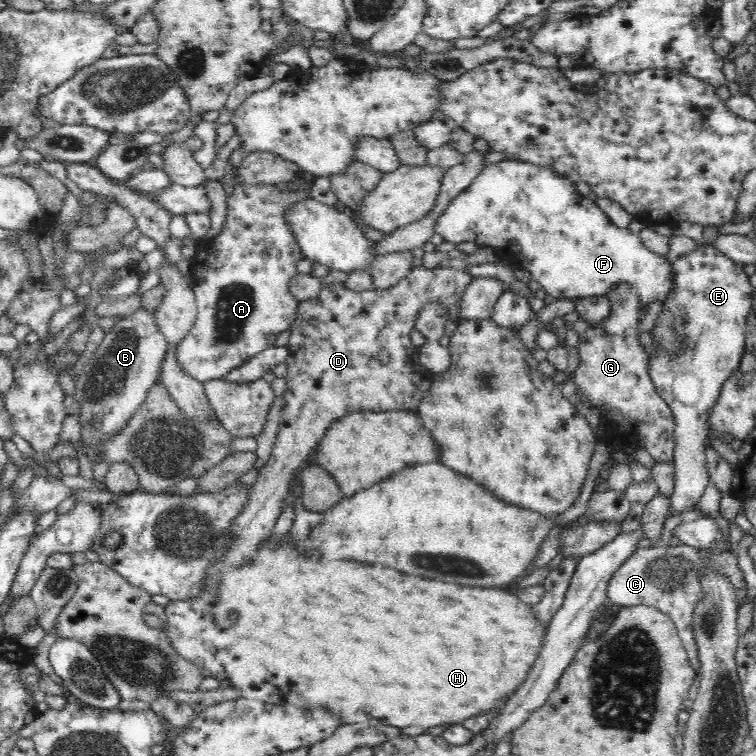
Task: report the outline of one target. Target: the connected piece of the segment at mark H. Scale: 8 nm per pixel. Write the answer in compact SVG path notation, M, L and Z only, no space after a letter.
M272 527L269 530L269 535L264 537L257 547L247 556L246 560L238 563L238 566L230 566L225 571L221 572L220 578L215 584L215 593L211 602L213 630L215 630L214 639L214 657L224 668L225 685L232 687L240 697L247 699L256 699L262 703L273 705L294 705L311 707L316 705L324 705L334 709L334 713L340 713L347 723L366 723L370 725L390 725L404 728L406 726L422 724L426 728L438 726L442 724L456 724L462 722L466 717L478 712L488 712L488 706L492 706L492 702L496 702L496 698L500 694L504 694L504 690L508 690L508 686L512 686L512 682L522 682L526 676L527 670L531 667L532 662L538 656L540 641L544 636L545 630L537 623L537 620L531 615L529 605L521 601L516 595L507 593L500 587L492 586L470 586L464 583L452 584L452 582L444 582L444 580L436 580L436 578L424 578L418 574L402 574L400 570L392 570L390 566L384 566L380 562L364 562L364 560L350 560L350 558L328 558L324 556L324 551L314 547L308 549L306 543L300 543L292 537L292 527L286 530L286 535L280 540L276 540L276 528Z

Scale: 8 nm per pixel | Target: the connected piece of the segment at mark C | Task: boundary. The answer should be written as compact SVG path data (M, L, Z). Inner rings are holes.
M692 545L636 547L617 566L606 585L608 600L618 606L652 606L670 615L696 670L699 666L697 666L698 661L696 661L691 612L696 601L701 597L700 587L696 580L698 569L699 560L697 560L696 549Z

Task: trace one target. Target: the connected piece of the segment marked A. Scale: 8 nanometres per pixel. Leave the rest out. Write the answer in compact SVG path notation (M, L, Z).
M299 180L279 186L239 186L235 183L234 194L227 198L228 215L222 232L216 238L201 243L190 260L193 269L190 283L195 292L197 317L188 336L175 346L173 356L177 368L194 381L205 384L222 379L222 375L232 367L274 346L276 335L295 321L299 303L288 294L287 282L298 273L296 262L303 256L289 234L281 212L288 203L310 195L309 185L298 191Z

